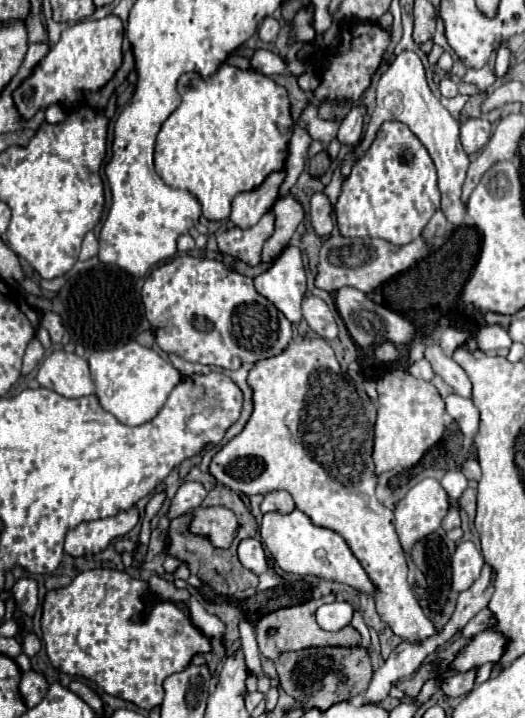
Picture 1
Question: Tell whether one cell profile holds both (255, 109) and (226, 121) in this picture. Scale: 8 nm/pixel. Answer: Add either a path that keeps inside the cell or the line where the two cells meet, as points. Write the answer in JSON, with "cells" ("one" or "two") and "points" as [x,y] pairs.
{"cells":"one","points":[[241,116]]}

